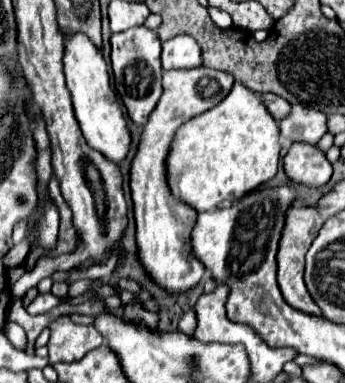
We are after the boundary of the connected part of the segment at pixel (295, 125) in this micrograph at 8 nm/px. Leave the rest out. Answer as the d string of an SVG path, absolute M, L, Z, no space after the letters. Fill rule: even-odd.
M300 104L292 106L292 112L280 122L280 136L292 142L316 144L328 132L326 116L318 110L304 108Z

